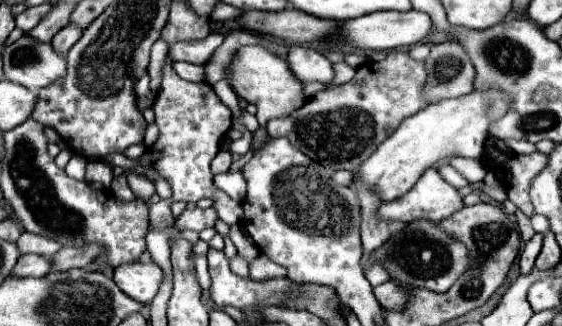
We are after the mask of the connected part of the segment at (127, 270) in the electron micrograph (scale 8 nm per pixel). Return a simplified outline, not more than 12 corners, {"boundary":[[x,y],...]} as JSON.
{"boundary":[[154,262],[114,268],[114,282],[136,302],[150,302],[162,282]]}

